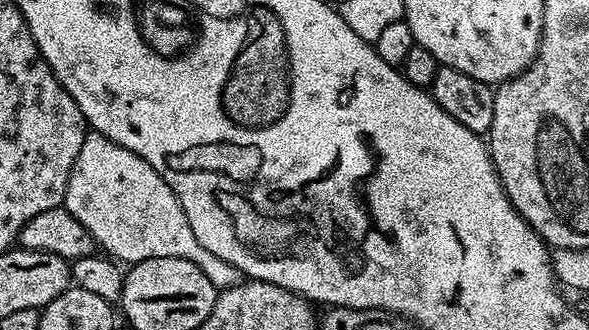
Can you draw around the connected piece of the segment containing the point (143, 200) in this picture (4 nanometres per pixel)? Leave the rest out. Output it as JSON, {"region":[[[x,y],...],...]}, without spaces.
{"region":[[[87,131],[84,146],[76,154],[64,206],[92,234],[95,245],[123,265],[133,266],[148,258],[184,258],[200,266],[204,278],[219,290],[236,286],[244,279],[236,266],[228,266],[224,258],[216,258],[196,242],[172,186],[144,158],[98,132]]]}

